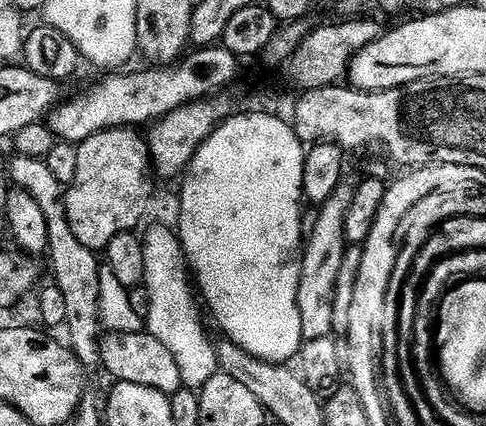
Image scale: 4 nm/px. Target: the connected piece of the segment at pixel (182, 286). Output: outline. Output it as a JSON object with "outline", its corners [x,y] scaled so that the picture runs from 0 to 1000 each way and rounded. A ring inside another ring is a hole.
{"outline":[[[327,526],[311,533],[294,554],[296,634],[290,671],[298,676],[302,728],[296,735],[300,782],[329,800],[364,852],[372,892],[383,913],[405,920],[447,878],[447,840],[440,805],[430,803],[416,756],[401,746],[401,718],[389,676],[389,648],[381,643],[374,570],[358,538]]]}

